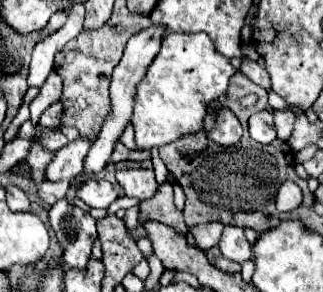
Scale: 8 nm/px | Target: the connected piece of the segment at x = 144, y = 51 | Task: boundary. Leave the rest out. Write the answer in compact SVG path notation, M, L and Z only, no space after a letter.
M153 25L145 31L139 31L137 35L133 35L129 41L127 41L127 47L125 47L125 53L123 53L123 59L119 61L119 65L113 69L113 77L111 77L111 87L109 87L109 95L111 95L111 111L107 113L103 125L101 125L101 131L97 135L97 139L93 141L89 153L85 155L85 161L83 161L83 171L81 175L77 175L73 181L71 181L71 187L65 195L65 199L69 201L71 207L75 207L75 199L77 199L77 189L83 185L83 177L89 177L89 175L95 175L99 171L103 171L109 163L109 157L119 141L119 137L123 135L125 127L129 125L131 121L131 115L133 115L133 101L135 101L135 91L137 91L137 85L139 81L145 77L149 65L153 63L155 55L159 53L159 47L161 47L161 37L163 37L165 29L161 25Z

